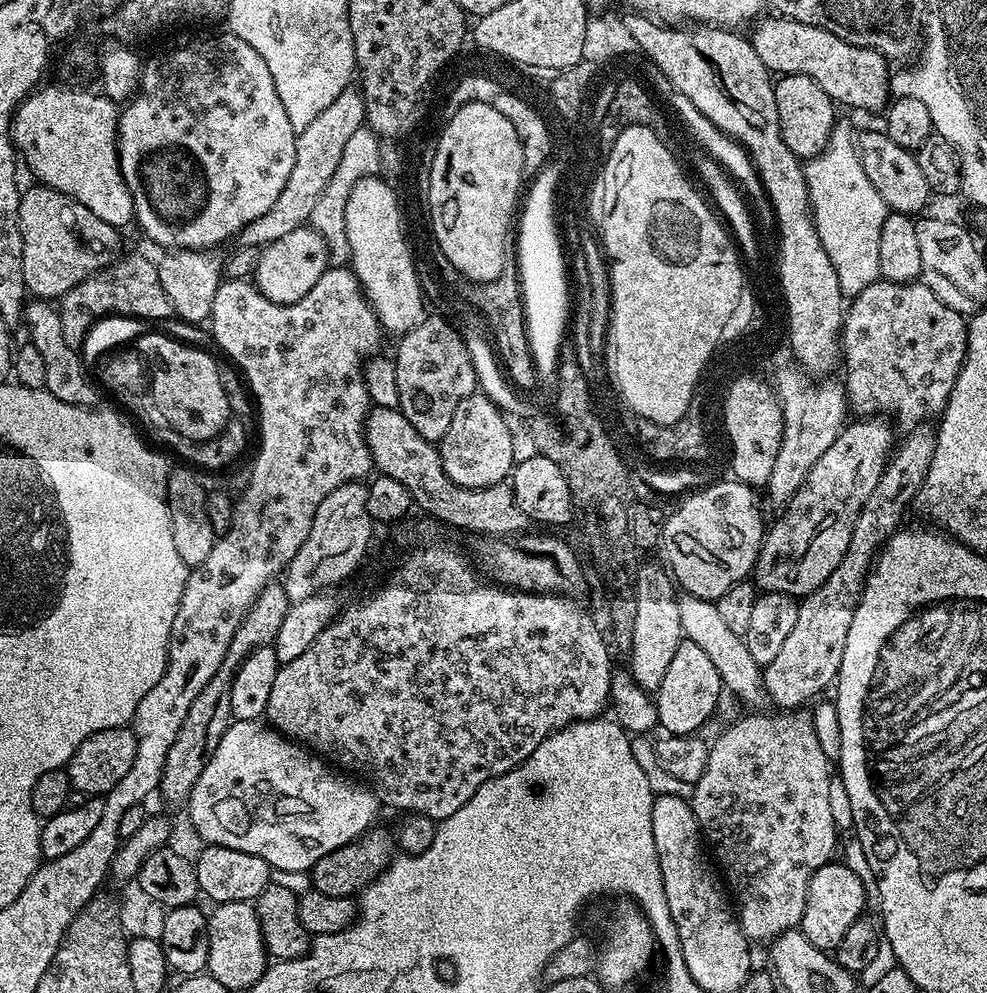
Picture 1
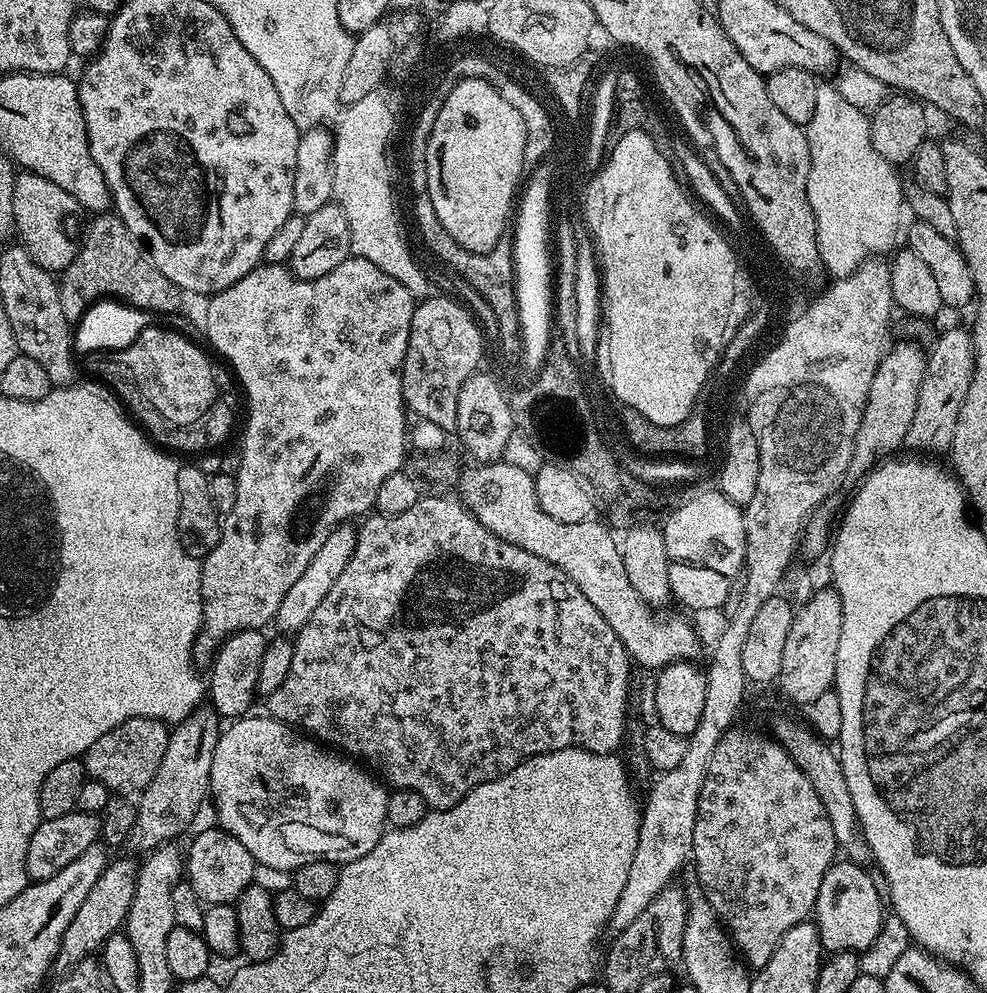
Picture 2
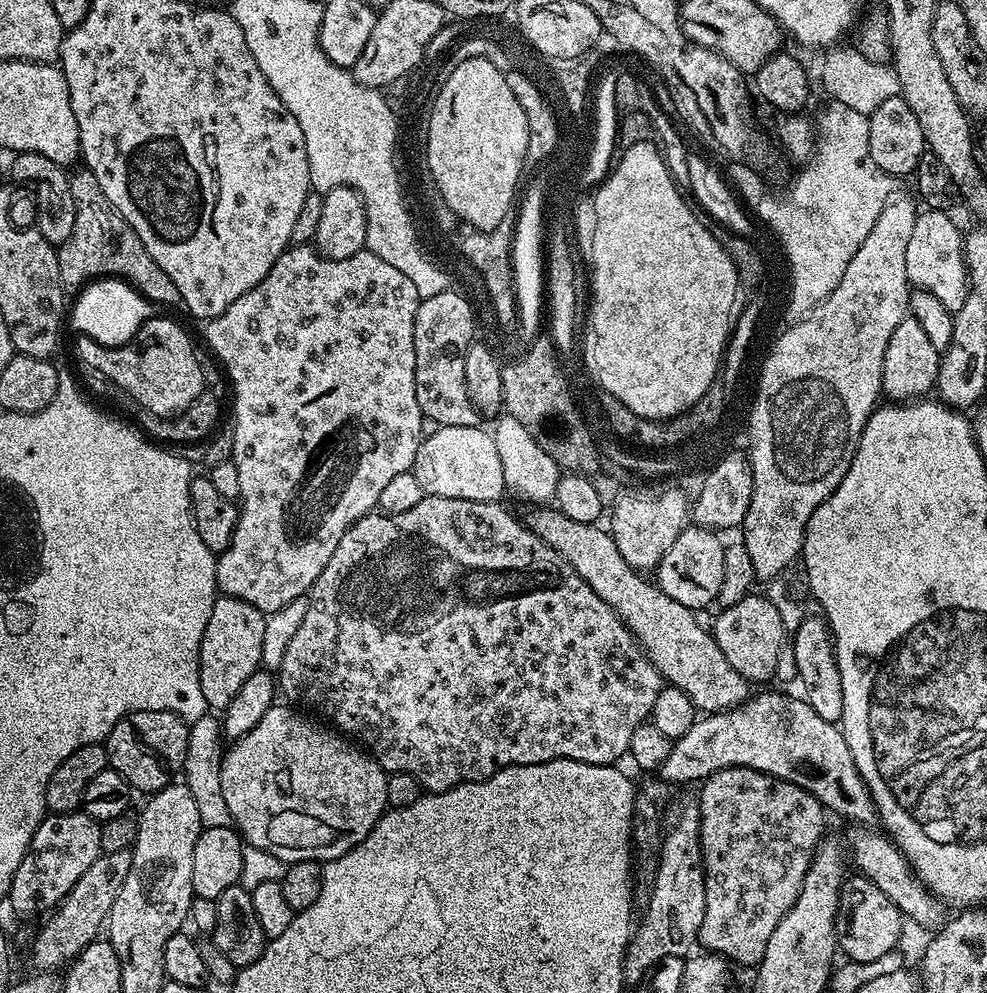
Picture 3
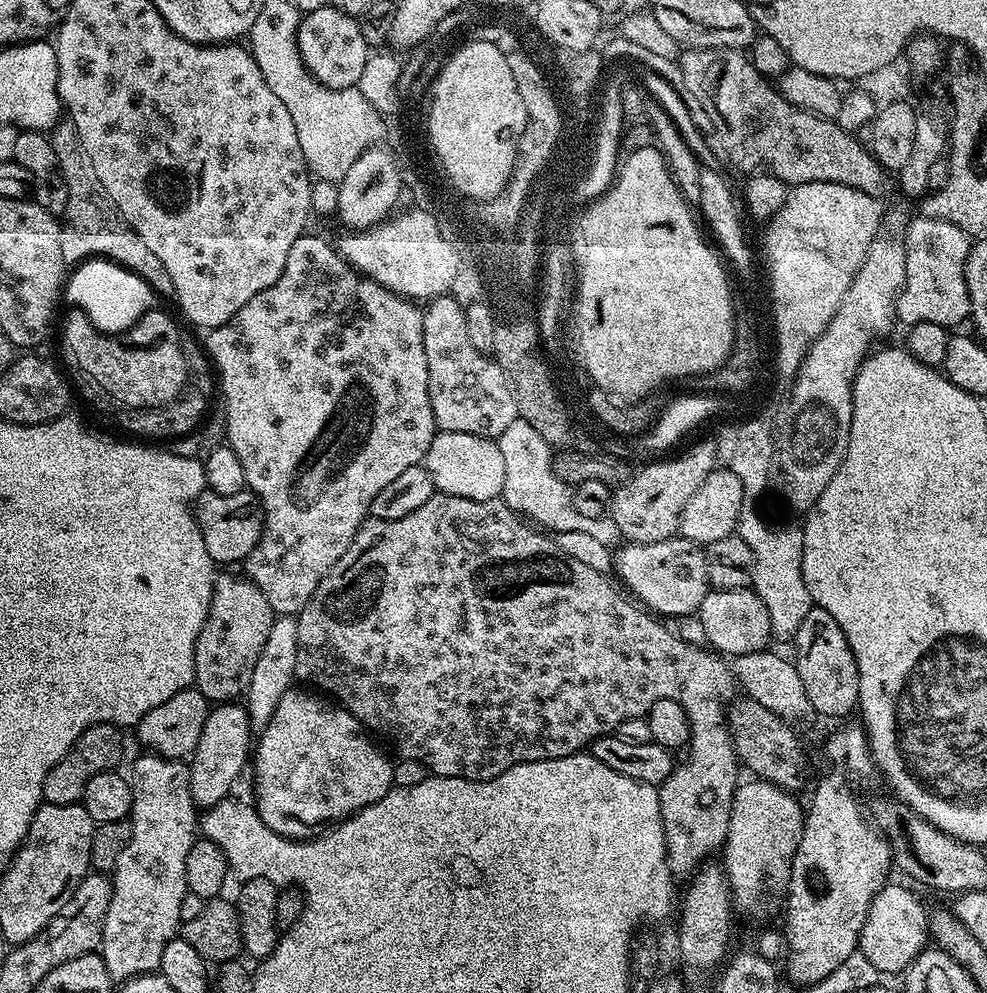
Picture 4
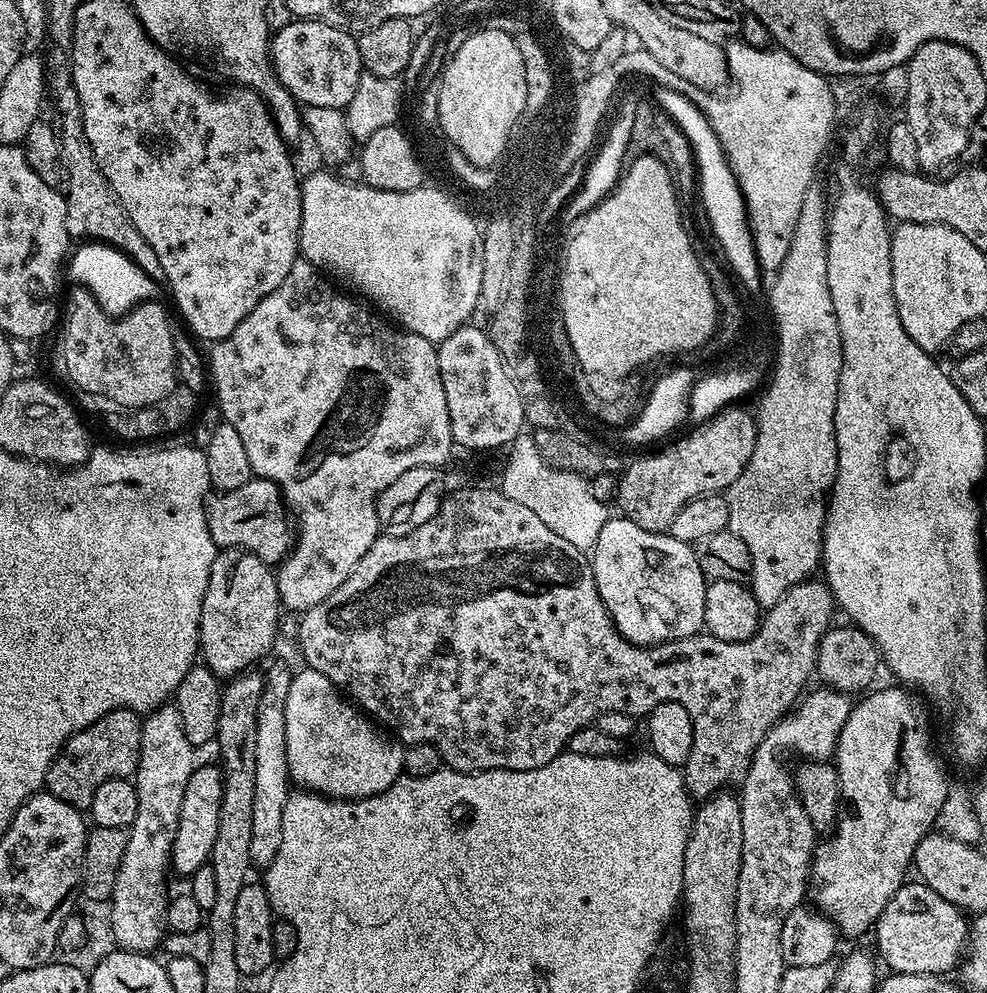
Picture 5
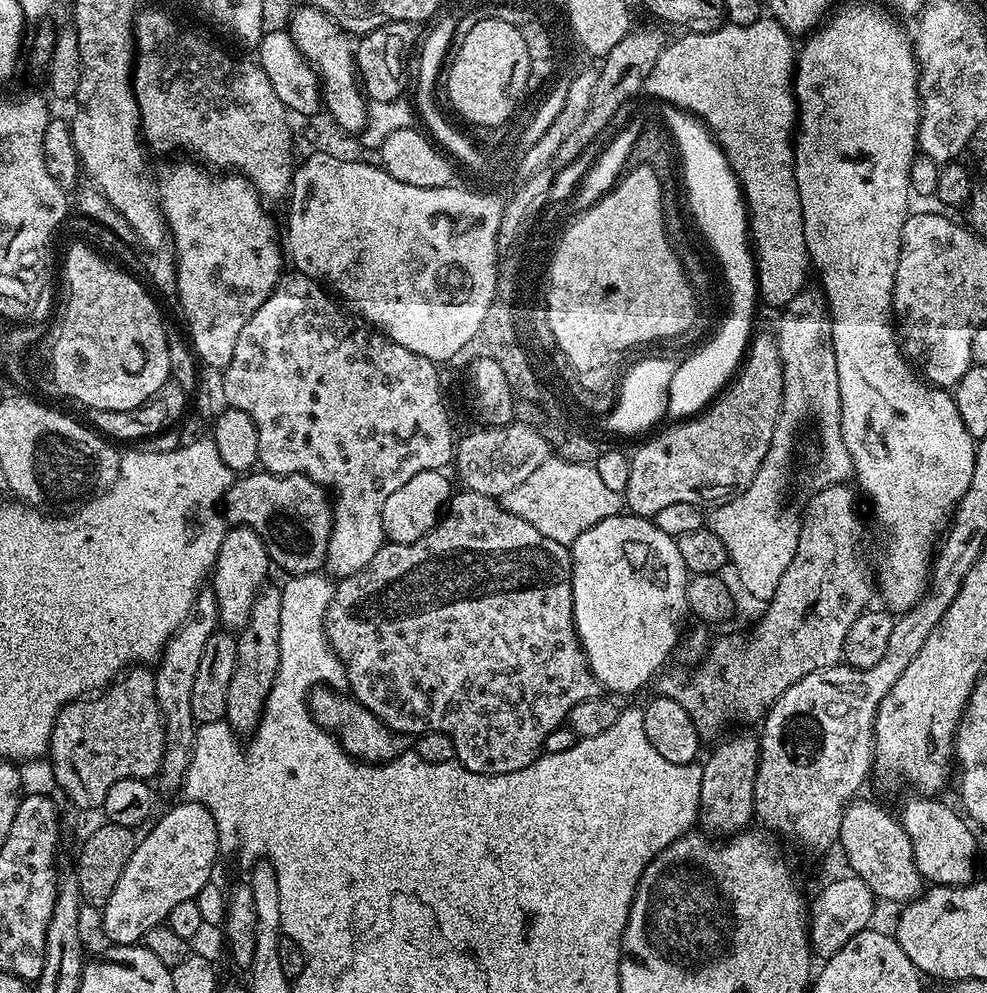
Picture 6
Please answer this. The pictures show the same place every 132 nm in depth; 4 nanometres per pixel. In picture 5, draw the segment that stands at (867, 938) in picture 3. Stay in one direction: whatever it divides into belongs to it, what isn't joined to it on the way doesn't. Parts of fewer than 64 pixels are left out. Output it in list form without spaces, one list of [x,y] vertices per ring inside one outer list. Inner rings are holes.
[[[906,882],[886,902],[886,910],[876,920],[874,937],[879,959],[889,964],[892,972],[906,974],[948,974],[961,963],[963,950],[968,940],[970,920],[961,909],[955,908],[946,898],[938,898],[934,890],[924,883]]]

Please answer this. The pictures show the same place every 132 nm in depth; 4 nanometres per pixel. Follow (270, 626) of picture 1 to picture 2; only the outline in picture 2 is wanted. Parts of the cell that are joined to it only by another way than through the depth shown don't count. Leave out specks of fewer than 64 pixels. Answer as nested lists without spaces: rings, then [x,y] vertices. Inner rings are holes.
[[[211,706],[197,708],[169,731],[166,755],[158,765],[158,774],[154,774],[152,781],[138,796],[134,830],[130,830],[126,845],[129,853],[147,854],[163,848],[195,822],[204,800],[206,804],[210,796],[210,766],[214,766],[214,746],[218,746],[221,731],[221,717]]]

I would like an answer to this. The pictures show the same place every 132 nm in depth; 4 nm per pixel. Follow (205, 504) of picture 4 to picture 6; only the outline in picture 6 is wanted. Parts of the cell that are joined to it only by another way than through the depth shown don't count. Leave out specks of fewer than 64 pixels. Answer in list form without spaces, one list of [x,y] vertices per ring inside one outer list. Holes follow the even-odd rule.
[[[253,470],[233,479],[222,501],[222,515],[229,525],[249,528],[262,538],[269,561],[284,574],[310,576],[319,573],[328,559],[334,504],[322,485],[298,472],[277,476]]]

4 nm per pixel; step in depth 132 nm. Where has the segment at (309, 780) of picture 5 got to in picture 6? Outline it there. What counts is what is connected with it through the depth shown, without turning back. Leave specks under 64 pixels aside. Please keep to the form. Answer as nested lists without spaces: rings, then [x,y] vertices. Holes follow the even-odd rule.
[[[317,686],[308,694],[308,711],[311,719],[321,728],[328,729],[338,737],[348,755],[365,762],[387,762],[405,751],[405,737],[401,733],[392,731],[370,709],[363,708],[351,695],[344,694],[335,688]]]

